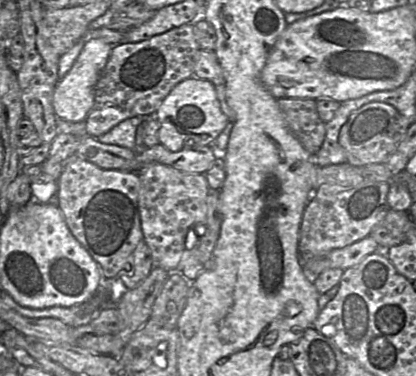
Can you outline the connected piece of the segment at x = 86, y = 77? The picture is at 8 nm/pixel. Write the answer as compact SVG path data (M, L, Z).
M102 38L88 40L74 65L56 85L53 107L57 117L70 122L86 120L95 100L95 87L101 72L105 68L112 51L112 46Z

